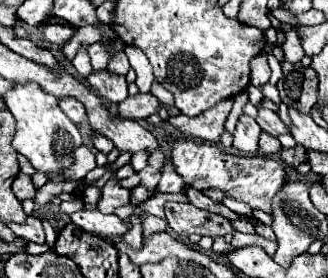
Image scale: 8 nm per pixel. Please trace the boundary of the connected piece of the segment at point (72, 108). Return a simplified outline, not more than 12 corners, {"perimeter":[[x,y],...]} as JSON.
{"perimeter":[[77,98],[59,100],[61,110],[75,122],[87,118]]}

